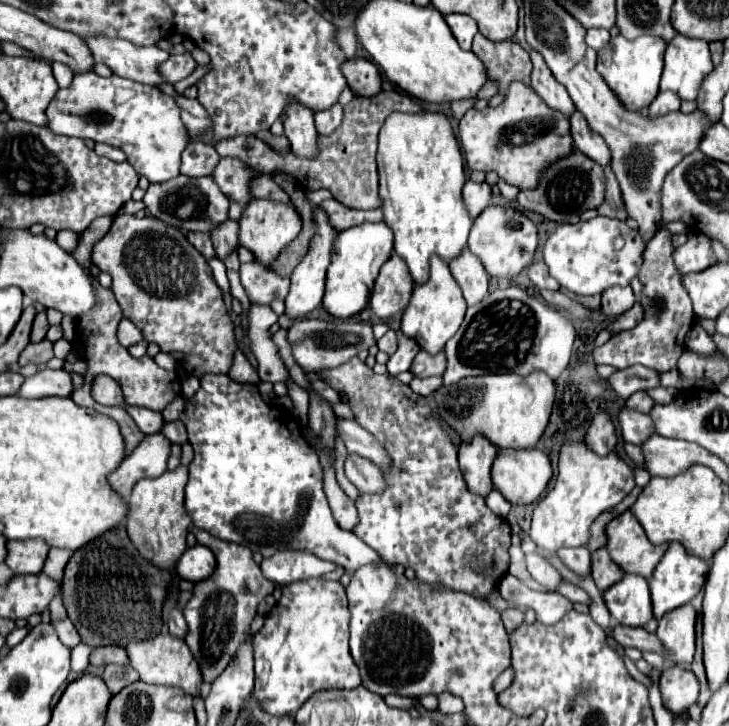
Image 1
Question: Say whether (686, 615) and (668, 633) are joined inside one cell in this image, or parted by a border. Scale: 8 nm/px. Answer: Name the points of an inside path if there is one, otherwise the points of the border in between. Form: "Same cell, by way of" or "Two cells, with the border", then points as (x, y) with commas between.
Same cell, by way of (679, 628)

